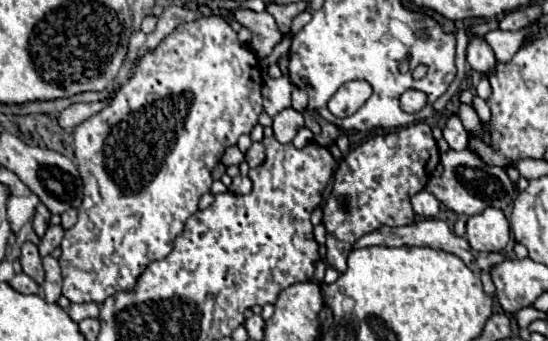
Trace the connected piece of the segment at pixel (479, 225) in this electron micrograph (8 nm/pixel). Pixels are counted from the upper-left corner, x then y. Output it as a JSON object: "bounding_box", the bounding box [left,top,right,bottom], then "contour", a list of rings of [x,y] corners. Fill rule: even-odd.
{"bounding_box":[466,209,510,253],"contour":[[[484,209],[466,223],[466,239],[476,251],[500,253],[510,241],[510,225],[500,209]]]}

